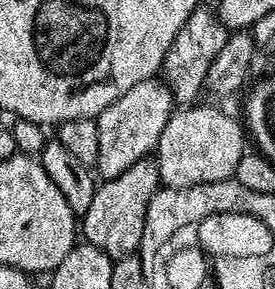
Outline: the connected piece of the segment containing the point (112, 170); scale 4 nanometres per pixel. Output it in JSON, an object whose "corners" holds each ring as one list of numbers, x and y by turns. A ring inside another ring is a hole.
{"corners":[[154,78,139,82,139,86,131,86,127,94,115,98,107,110,103,110,95,118,99,126,99,158,95,172,102,181,119,178,123,170,135,166,135,162,146,159,156,149,159,134,163,134,163,126,167,126,169,117,175,111,173,95,160,79]]}

